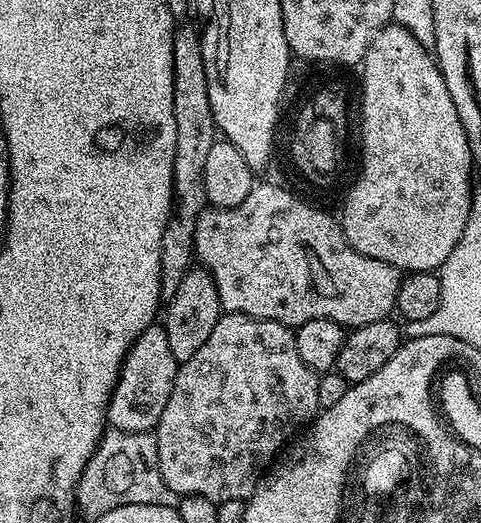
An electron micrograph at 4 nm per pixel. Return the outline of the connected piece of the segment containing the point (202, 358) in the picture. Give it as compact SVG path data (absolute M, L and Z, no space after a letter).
M222 313L199 352L178 365L171 400L159 416L155 433L163 484L178 496L207 496L215 503L248 500L286 443L317 417L318 377L317 371L307 368L300 359L290 327L246 314Z

